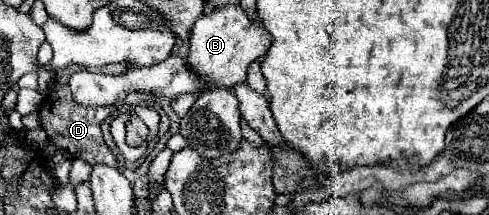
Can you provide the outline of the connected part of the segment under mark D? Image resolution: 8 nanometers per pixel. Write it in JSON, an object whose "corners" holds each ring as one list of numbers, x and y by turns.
{"corners":[[58,72,48,94,46,94,46,100,40,108,40,122,42,122,42,128,46,130,48,138,54,138,54,142,66,150,66,154,70,154,72,158,84,158,88,164,108,164,108,166,114,166,119,169,132,184,132,190,134,190,134,196,136,198,148,199,148,168,150,168,150,162,164,149,166,148,166,142,171,136,174,136,178,130,180,130,180,118,178,114,170,108,170,98,158,98,158,104,164,108,164,112,170,116,170,128,163,139,160,139,156,144,156,147,146,157,142,166,135,170,129,170,123,167,119,162,116,162,114,154,106,148,104,144,104,138,102,138,102,130,100,130,100,122,106,120,110,116,110,112,114,110,114,106,102,106,102,108,88,108,88,106,82,106,78,102,74,102,72,94,70,94,70,88,68,88,68,76,64,72]]}

